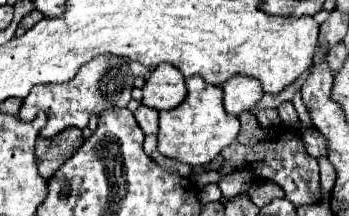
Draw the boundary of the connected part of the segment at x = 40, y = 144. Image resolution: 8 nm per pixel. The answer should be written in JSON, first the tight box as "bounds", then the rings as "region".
{"bounds":[36,128,84,178],"region":[[[66,128],[62,136],[54,140],[36,140],[36,156],[38,156],[38,170],[42,178],[52,178],[54,172],[82,146],[84,136],[78,128]]]}

